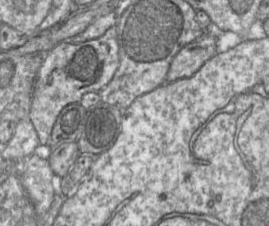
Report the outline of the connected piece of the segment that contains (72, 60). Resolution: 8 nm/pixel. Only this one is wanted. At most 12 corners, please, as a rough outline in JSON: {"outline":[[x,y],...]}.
{"outline":[[117,26],[44,56],[29,118],[49,145],[58,114],[119,66]]}

